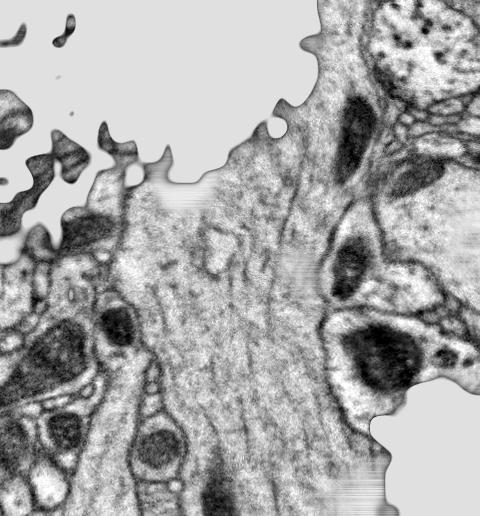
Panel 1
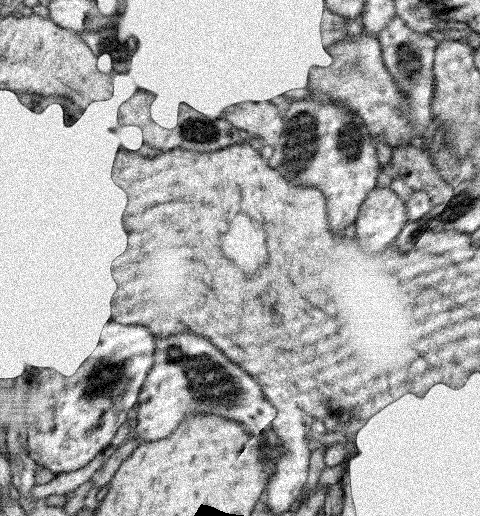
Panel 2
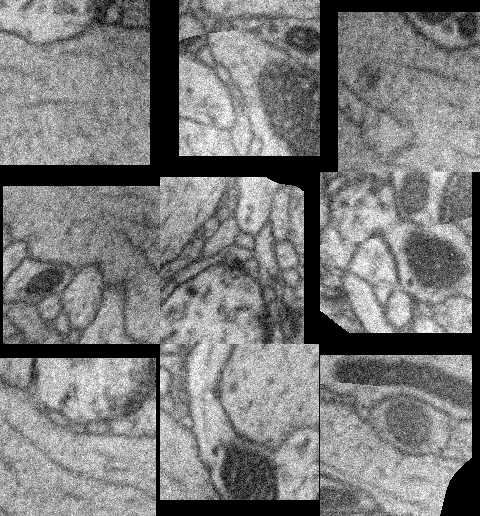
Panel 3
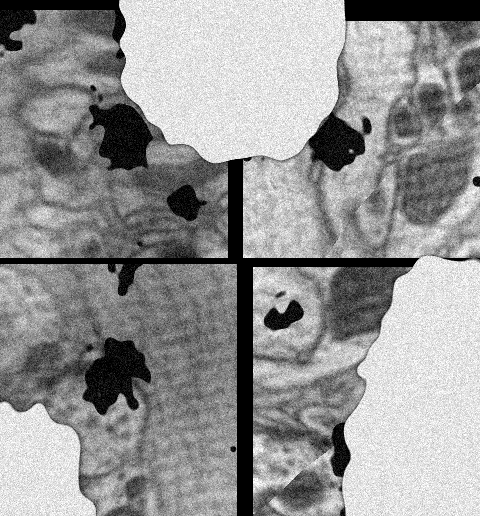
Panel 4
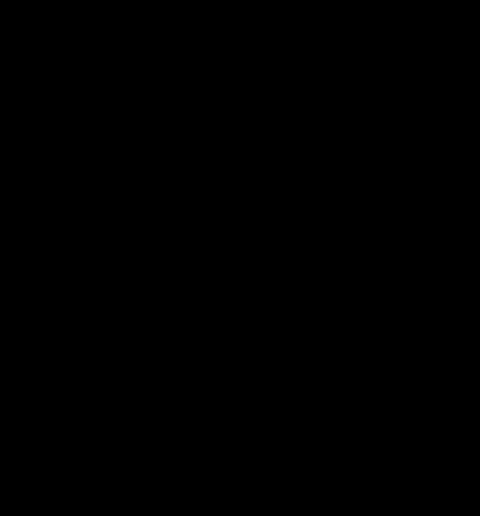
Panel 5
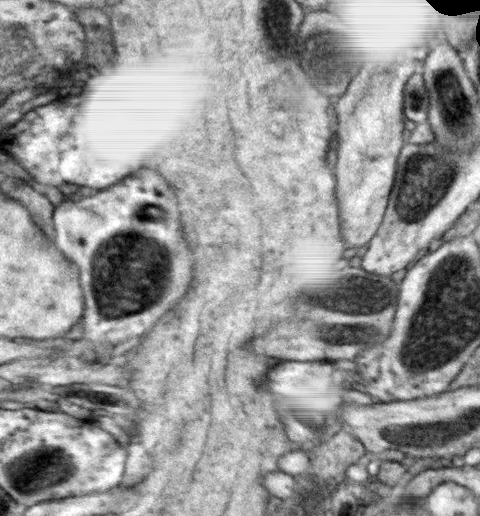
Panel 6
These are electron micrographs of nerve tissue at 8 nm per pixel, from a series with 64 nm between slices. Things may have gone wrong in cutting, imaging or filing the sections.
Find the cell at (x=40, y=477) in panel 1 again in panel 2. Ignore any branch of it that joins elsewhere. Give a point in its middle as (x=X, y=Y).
(x=72, y=11)

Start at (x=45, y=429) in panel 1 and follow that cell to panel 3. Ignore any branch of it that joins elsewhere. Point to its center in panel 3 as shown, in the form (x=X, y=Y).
(x=327, y=498)

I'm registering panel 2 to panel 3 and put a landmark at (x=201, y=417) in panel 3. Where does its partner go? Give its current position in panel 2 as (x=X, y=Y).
(x=294, y=420)

